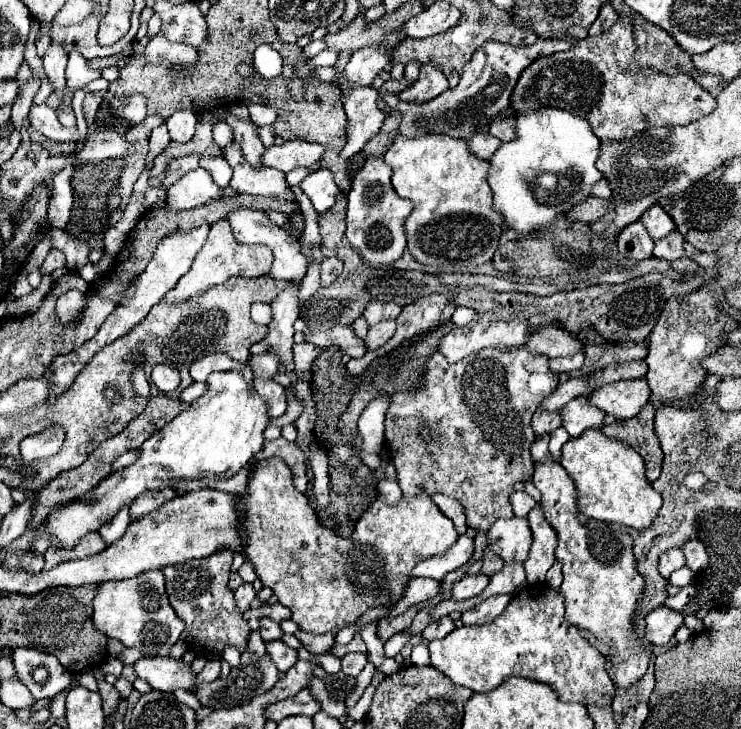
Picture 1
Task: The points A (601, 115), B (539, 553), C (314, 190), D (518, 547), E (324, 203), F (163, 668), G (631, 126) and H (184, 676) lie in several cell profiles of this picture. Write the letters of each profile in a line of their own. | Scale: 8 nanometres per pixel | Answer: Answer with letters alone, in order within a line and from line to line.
A G
B
C E
D
F H

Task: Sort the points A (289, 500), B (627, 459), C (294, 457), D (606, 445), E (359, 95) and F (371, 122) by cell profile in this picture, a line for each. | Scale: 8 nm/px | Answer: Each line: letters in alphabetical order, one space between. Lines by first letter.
A
B D
C
E F

